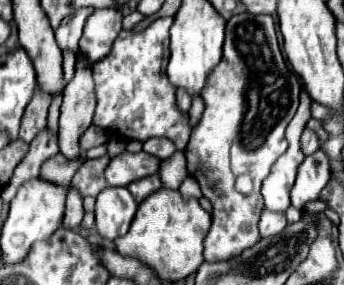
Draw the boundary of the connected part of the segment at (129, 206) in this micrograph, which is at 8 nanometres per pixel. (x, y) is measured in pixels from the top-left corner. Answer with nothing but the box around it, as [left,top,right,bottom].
[95,188,137,240]

